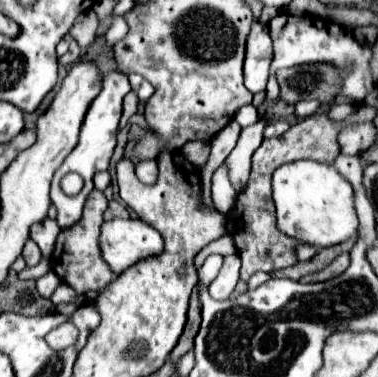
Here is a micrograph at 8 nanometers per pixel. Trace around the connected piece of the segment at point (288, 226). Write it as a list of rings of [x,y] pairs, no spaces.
[[[314,160],[290,162],[274,172],[272,186],[278,228],[288,236],[316,248],[336,246],[356,236],[358,216],[354,208],[354,190],[332,164]]]

